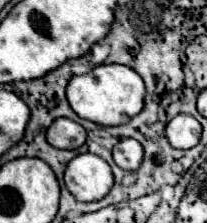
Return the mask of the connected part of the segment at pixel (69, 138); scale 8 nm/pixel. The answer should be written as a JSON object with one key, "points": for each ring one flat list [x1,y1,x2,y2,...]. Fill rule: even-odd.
{"points":[[57,118,47,128,47,140,55,148,75,150,85,142,85,138,87,138,85,128,73,120,69,120,69,118]]}

